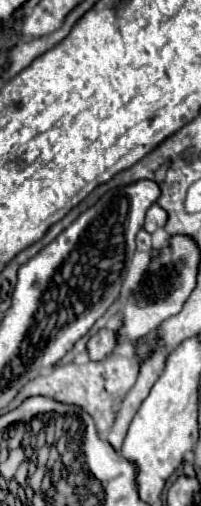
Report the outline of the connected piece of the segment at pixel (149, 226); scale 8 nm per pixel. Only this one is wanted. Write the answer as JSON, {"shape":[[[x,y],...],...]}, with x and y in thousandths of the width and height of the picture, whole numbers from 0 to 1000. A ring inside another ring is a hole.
{"shape":[[[761,403],[741,415],[731,415],[731,427],[721,427],[721,455],[731,458],[771,458],[781,451],[801,451],[801,447],[821,447],[821,439],[831,439],[831,419],[801,411],[801,407],[781,407],[781,403]]]}

